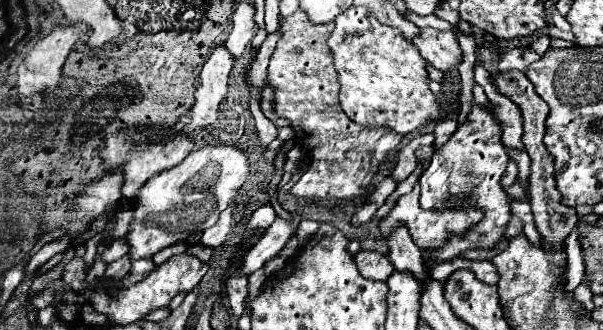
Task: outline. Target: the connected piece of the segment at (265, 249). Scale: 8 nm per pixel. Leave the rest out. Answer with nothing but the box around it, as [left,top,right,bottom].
[239,216,301,274]

